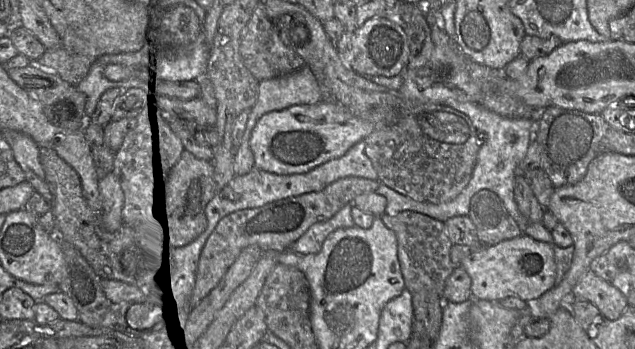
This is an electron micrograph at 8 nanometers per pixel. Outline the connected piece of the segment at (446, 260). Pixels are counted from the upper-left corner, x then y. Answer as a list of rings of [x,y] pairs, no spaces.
[[[402,211],[396,215],[384,213],[381,219],[388,228],[396,233],[405,288],[411,294],[422,290],[442,294],[445,282],[455,267],[450,258],[450,248],[453,244],[447,235],[445,224],[415,211]]]

